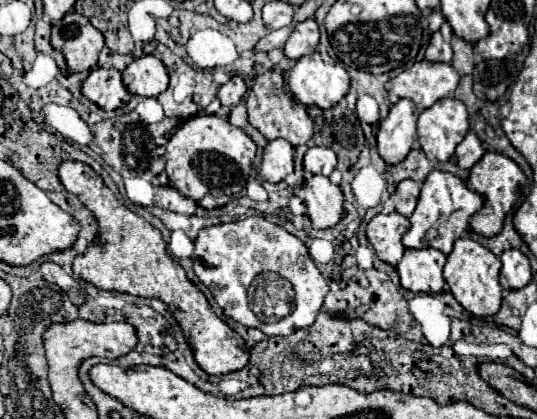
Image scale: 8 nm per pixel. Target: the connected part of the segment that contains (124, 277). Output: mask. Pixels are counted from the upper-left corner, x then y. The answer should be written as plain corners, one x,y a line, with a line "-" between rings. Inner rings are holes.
62,161
58,167
58,177
62,185
72,195
76,195
98,221
98,235
94,243
88,245
88,249
82,255
76,255
72,261
74,277
80,277
106,291
162,299
172,317
178,321
188,345
192,347
196,363
206,373
224,375
242,369
248,363
248,347
244,339
214,315
206,295
188,281
184,269
168,255
160,231
126,209
104,185
102,177
86,163

